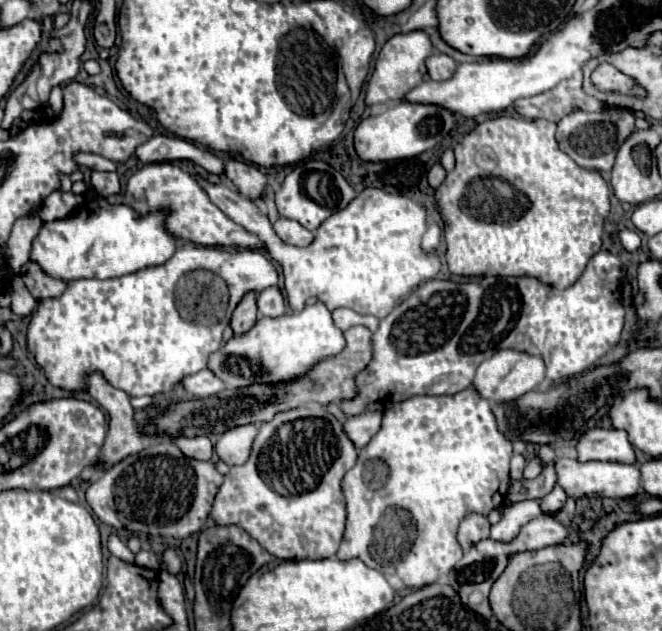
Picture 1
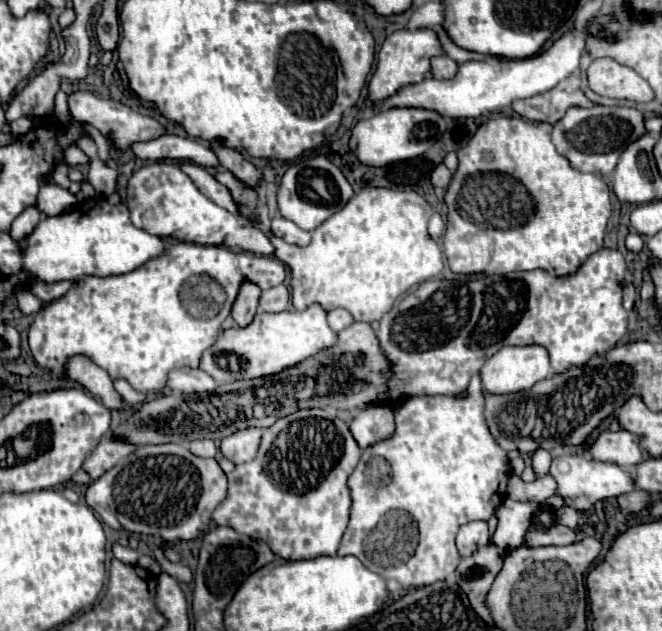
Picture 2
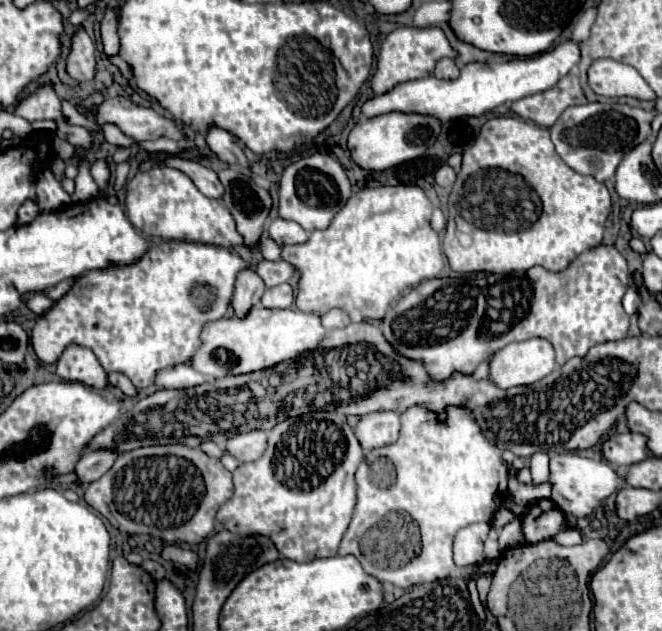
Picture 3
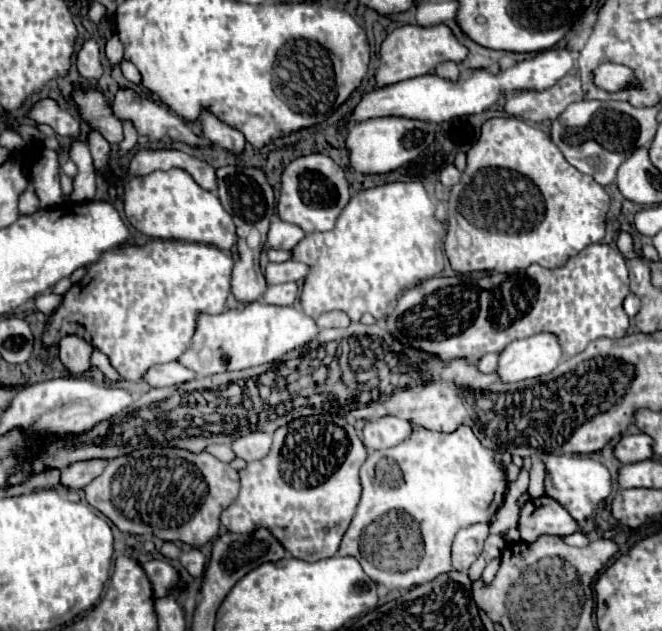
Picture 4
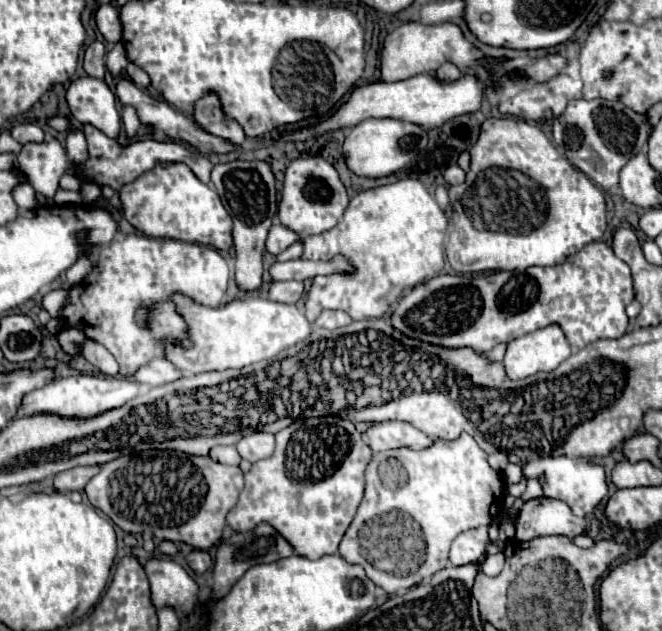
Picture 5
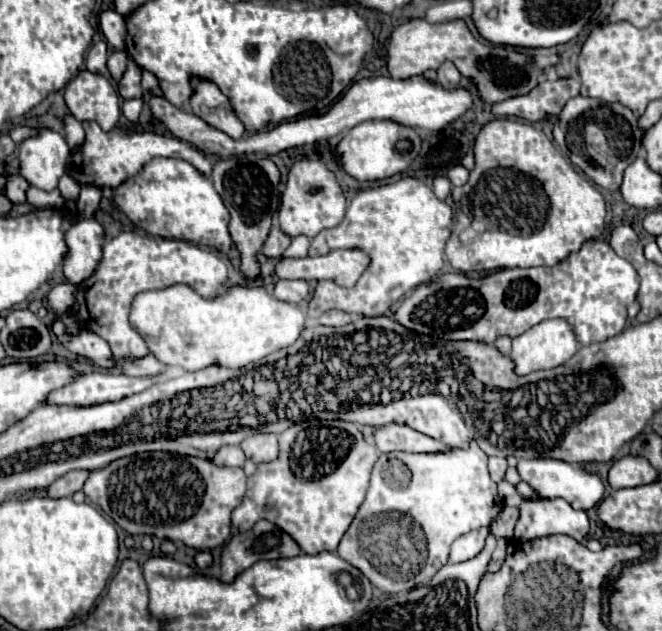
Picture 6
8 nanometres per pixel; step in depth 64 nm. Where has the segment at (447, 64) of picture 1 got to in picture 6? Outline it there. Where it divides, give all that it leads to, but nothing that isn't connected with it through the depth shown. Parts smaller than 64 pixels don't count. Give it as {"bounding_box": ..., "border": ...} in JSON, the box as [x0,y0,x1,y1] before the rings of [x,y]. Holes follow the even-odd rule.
{"bounding_box":[436,62,462,88],"border":[[[444,62],[438,68],[438,78],[436,78],[444,88],[456,88],[462,80],[462,74],[458,72],[458,68],[452,62]]]}

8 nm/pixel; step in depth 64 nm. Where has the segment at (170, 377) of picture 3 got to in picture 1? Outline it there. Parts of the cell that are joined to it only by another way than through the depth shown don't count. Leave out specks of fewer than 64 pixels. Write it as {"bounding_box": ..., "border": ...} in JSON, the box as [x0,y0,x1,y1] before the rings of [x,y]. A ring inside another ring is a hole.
{"bounding_box":[182,370,226,398],"border":[[[200,370],[198,374],[184,378],[182,388],[184,386],[186,386],[186,394],[190,394],[194,398],[216,396],[216,392],[222,392],[226,388],[226,384],[212,370]]]}

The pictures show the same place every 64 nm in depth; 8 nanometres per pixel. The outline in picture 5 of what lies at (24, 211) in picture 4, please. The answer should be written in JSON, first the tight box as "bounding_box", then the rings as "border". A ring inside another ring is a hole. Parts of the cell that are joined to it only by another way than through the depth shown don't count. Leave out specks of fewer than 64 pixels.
{"bounding_box":[14,182,40,208],"border":[[[24,182],[24,184],[14,188],[14,200],[16,200],[16,204],[20,208],[36,208],[36,206],[40,206],[38,200],[36,200],[34,188],[28,182]]]}

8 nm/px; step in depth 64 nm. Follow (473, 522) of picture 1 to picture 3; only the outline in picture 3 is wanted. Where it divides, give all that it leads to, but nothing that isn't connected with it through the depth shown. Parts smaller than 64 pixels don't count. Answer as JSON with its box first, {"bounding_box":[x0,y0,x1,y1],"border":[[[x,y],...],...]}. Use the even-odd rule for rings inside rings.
{"bounding_box":[454,522,490,568],"border":[[[486,522],[470,524],[462,530],[458,530],[458,534],[454,538],[454,562],[458,568],[476,562],[482,556],[482,548],[484,548],[488,530],[490,530],[490,526]]]}

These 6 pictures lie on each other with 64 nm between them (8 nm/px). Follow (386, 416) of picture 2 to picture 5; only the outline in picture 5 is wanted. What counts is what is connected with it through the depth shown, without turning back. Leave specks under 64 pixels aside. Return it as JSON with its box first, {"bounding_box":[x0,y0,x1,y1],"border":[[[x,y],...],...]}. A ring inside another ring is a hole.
{"bounding_box":[366,420,432,452],"border":[[[388,420],[388,422],[376,422],[366,430],[368,446],[374,452],[410,446],[410,448],[426,448],[432,444],[432,438],[428,438],[424,432],[416,430],[408,422],[400,420]]]}

